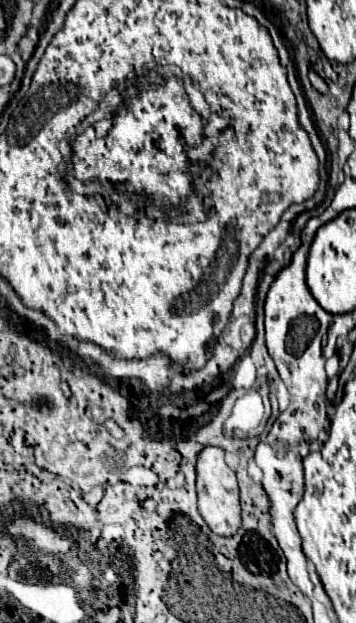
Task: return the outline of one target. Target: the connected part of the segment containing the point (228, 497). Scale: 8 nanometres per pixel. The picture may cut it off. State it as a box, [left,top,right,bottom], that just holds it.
[196,446,240,536]

